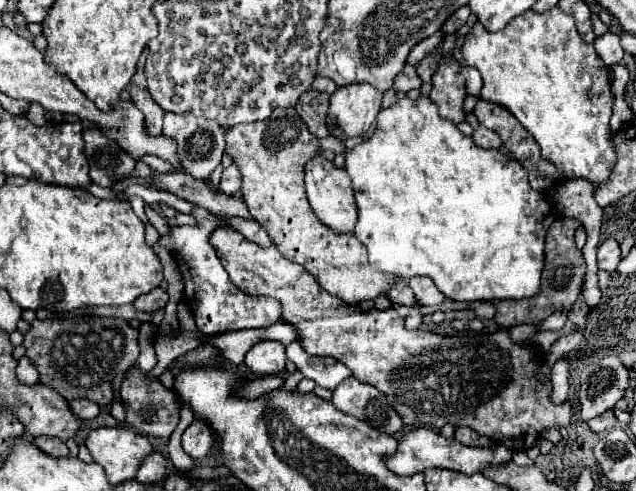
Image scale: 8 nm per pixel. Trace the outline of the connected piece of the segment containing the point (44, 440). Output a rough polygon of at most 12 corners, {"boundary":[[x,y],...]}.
{"boundary":[[39,436],[33,440],[37,448],[55,458],[69,456],[65,442],[59,438]]}

